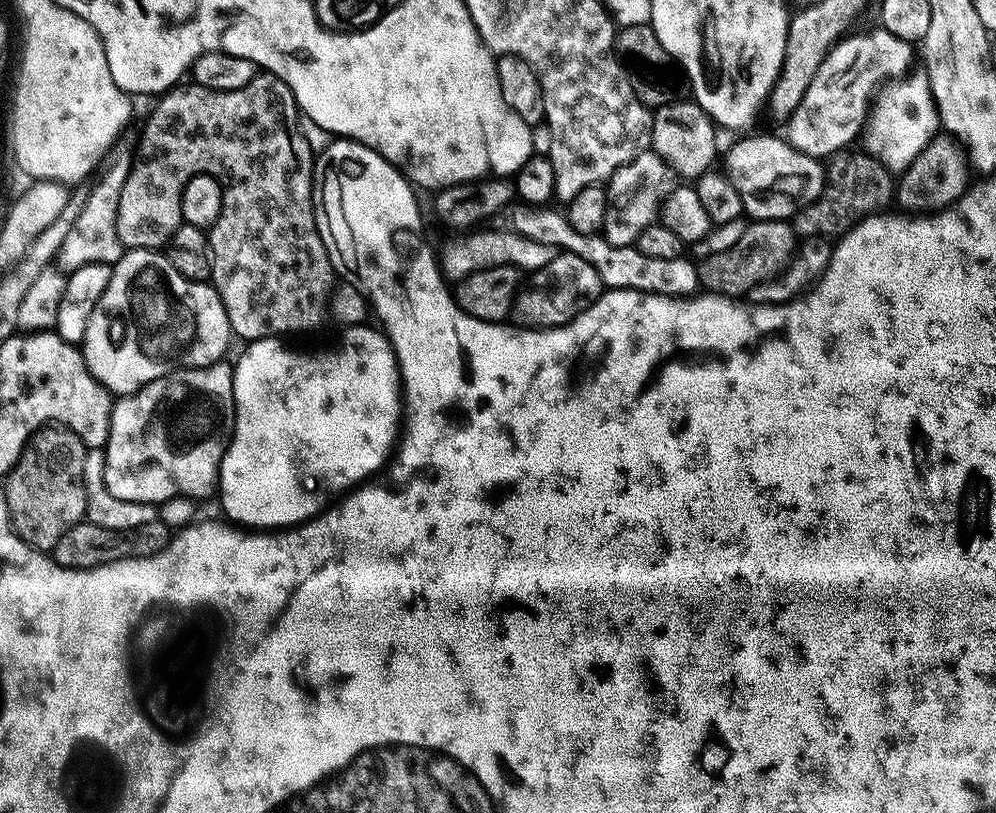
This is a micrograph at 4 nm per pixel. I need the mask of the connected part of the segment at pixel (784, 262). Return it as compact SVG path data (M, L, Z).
M758 220L749 223L744 229L742 238L734 242L722 254L703 257L699 261L700 288L717 296L744 298L759 284L777 279L798 251L796 229L791 223L783 220Z

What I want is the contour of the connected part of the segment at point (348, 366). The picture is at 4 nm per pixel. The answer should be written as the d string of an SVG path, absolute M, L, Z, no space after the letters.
M367 323L354 324L343 329L342 335L348 344L338 344L336 352L324 352L321 356L309 354L305 360L300 360L300 350L293 356L288 356L289 345L283 339L254 340L247 345L248 348L237 360L234 360L232 377L234 378L234 402L236 403L236 424L232 427L232 439L228 441L228 449L220 463L220 482L218 497L220 508L225 512L227 519L233 525L243 526L248 530L283 530L295 528L304 524L313 516L319 516L324 511L325 501L312 500L315 492L329 492L339 497L349 490L363 485L380 467L389 463L394 449L398 444L398 433L402 428L402 417L405 415L405 401L402 399L402 383L400 380L400 365L396 362L396 355L388 337L379 327L368 328Z

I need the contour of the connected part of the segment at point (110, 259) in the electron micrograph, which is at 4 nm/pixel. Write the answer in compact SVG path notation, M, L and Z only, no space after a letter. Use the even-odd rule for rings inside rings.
M128 134L121 135L114 145L107 151L107 156L99 165L94 179L91 181L92 189L87 190L85 206L74 221L70 234L62 242L59 250L61 267L72 272L78 266L86 266L90 262L103 264L117 264L126 251L123 242L118 238L118 198L122 198L122 186L126 186L126 178L132 169L132 162L136 159L138 144L131 140Z

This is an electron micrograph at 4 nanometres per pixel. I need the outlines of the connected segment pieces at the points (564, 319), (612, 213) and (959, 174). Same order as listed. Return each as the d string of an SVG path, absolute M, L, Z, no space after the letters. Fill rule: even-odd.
M557 251L556 257L546 266L531 273L532 285L516 295L511 319L521 328L560 328L576 319L576 315L589 308L602 294L598 270L590 262L578 258L573 252Z
M651 150L639 152L626 166L618 169L606 182L608 205L602 234L610 242L610 246L635 245L638 234L642 234L646 226L657 223L658 213L673 187L672 169L658 153Z
M933 138L929 140L928 145L916 155L914 162L910 162L910 166L904 169L902 175L899 177L898 183L894 188L894 204L895 207L900 207L897 209L903 210L908 214L931 214L939 212L941 208L948 208L956 203L969 187L968 172L970 173L970 166L961 147L950 138L940 139Z

